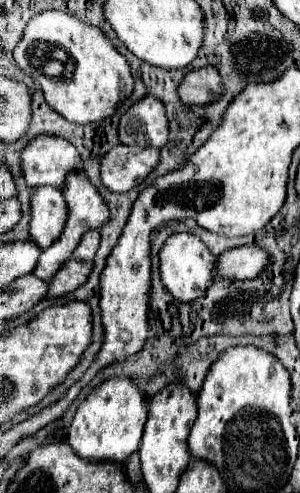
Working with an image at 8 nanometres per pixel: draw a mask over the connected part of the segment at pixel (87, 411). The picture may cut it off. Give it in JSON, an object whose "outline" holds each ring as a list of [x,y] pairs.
{"outline":[[[115,377],[101,383],[77,409],[69,425],[67,441],[83,459],[111,459],[111,463],[125,463],[131,453],[139,449],[143,427],[147,421],[147,405],[137,385],[127,377]]]}

